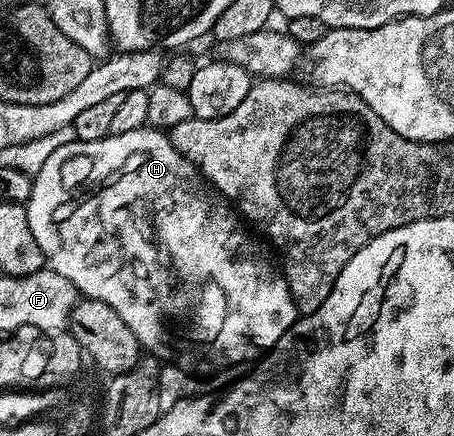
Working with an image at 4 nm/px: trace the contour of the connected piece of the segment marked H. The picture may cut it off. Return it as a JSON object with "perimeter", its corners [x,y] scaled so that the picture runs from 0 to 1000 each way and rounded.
{"perimeter":[[[319,287],[286,296],[286,305],[242,307],[216,323],[148,328],[137,333],[137,342],[119,342],[119,351],[101,360],[101,378],[93,378],[70,413],[70,440],[57,472],[66,498],[66,534],[75,534],[75,553],[84,553],[104,610],[161,649],[178,679],[242,700],[242,709],[251,709],[286,750],[311,798],[355,828],[403,842],[423,856],[474,856],[487,846],[537,837],[544,823],[570,826],[652,743],[656,716],[648,681],[610,596],[606,603],[590,587],[593,569],[562,548],[566,541],[542,518],[518,472],[460,427],[449,404],[379,330],[377,317],[359,298]]]}

